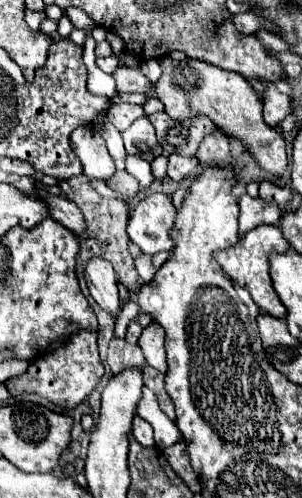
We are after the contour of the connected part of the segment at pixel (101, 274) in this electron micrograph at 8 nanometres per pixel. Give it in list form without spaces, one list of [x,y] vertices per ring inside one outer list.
[[[100,257],[92,259],[86,265],[86,283],[92,299],[100,305],[100,309],[110,313],[112,317],[118,317],[122,301],[118,295],[118,281],[112,265]]]

